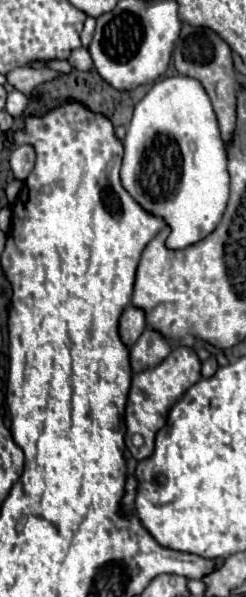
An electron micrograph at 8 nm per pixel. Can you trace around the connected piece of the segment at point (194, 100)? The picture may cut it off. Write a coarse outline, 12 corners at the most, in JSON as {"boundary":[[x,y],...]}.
{"boundary":[[195,78],[133,110],[121,184],[183,250],[217,228],[227,154]]}

